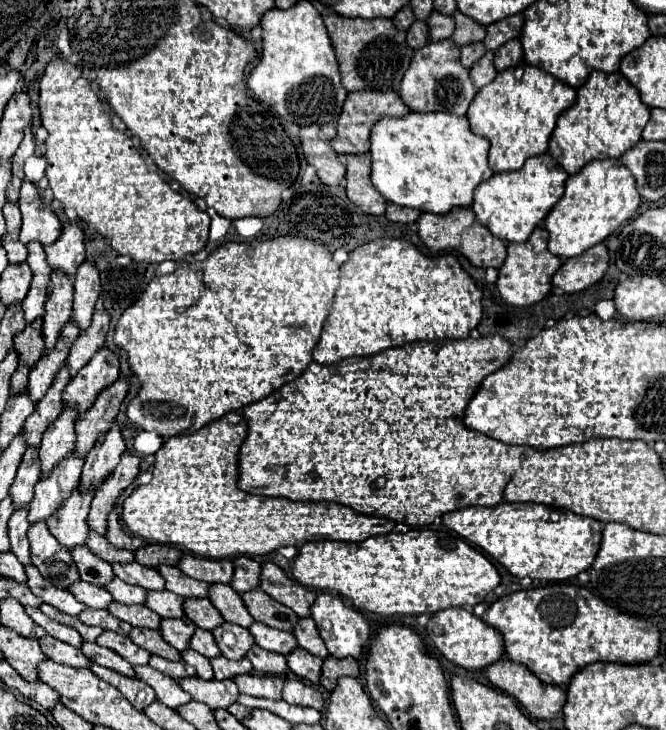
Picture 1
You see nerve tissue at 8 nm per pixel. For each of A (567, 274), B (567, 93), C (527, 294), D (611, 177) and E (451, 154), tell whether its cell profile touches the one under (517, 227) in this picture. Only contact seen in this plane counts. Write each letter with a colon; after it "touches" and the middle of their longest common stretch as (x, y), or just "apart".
A: apart
B: touches (522, 166)
C: touches (527, 237)
D: touches (557, 201)
E: touches (476, 186)

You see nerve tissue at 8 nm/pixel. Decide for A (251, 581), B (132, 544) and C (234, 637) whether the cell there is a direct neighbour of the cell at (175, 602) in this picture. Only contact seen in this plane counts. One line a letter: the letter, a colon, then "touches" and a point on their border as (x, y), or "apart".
A: apart
B: apart
C: apart

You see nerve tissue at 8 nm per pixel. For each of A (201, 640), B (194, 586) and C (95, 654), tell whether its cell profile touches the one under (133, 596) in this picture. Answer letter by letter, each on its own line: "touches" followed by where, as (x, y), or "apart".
A: apart
B: apart
C: apart

